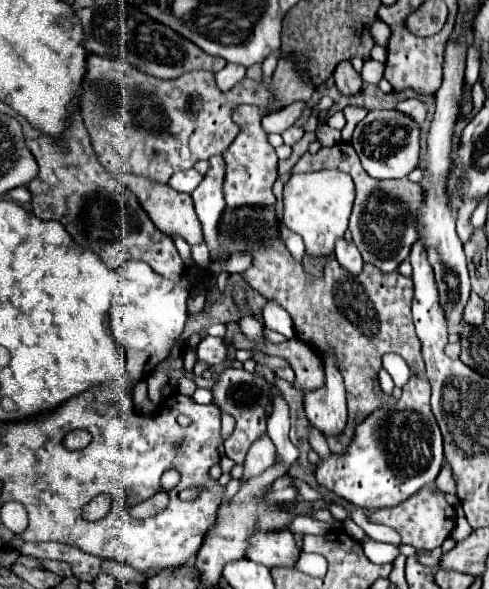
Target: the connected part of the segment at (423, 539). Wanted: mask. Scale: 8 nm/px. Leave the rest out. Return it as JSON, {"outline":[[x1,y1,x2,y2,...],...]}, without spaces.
{"outline":[[435,483,425,485,423,489,419,489,419,493,415,493,415,497,409,497,401,505,367,513,367,519,371,523,383,523,383,525,395,527,401,533,403,543,409,543,417,547,419,551,433,551,435,547,441,547,441,543,451,535,455,527,455,517,457,515,455,515,453,505,447,503,445,493]]}

